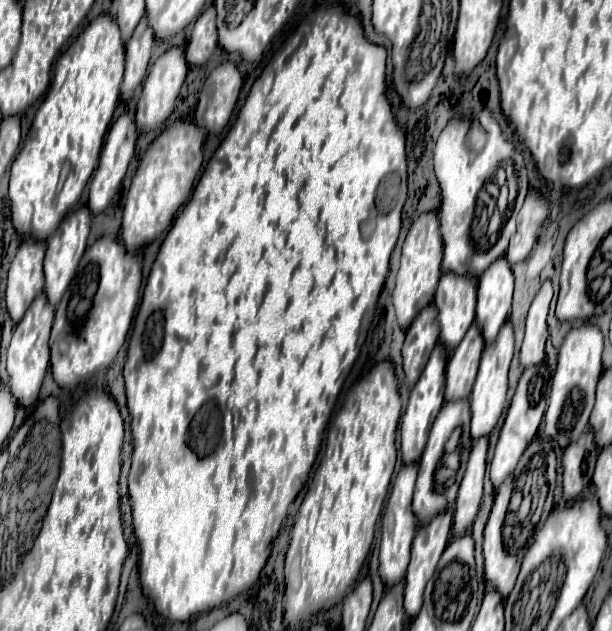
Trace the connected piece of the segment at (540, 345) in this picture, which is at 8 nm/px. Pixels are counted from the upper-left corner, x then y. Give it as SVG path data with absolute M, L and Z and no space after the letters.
M545 280L529 308L527 322L525 322L525 338L521 346L521 366L533 366L541 364L545 360L545 340L547 340L547 312L553 298L553 286L549 280Z

